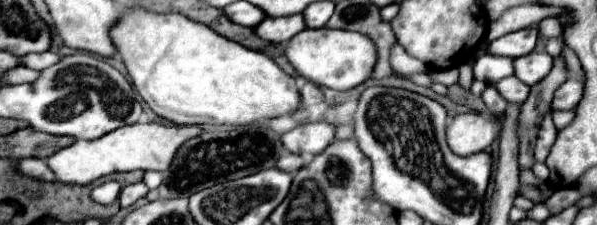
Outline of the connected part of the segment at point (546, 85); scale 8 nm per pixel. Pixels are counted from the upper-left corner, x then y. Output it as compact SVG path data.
M559 55L553 63L553 69L545 79L541 79L537 85L531 87L529 97L525 99L521 107L521 117L519 117L519 167L533 167L533 145L537 137L537 129L543 121L543 117L551 111L551 101L555 89L569 77L569 69L565 63L565 57Z

